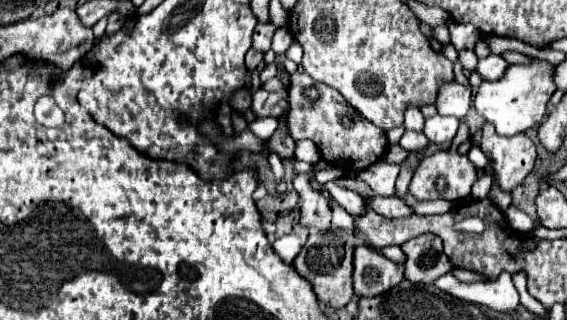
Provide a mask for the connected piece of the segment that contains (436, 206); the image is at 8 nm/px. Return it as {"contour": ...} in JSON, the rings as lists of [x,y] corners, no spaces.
{"contour":[[[409,192],[404,196],[400,196],[399,198],[405,200],[405,202],[407,202],[407,204],[413,208],[413,212],[415,212],[417,215],[443,214],[443,212],[449,212],[449,210],[452,210],[455,207],[455,202],[447,200],[431,200],[421,202]]]}

